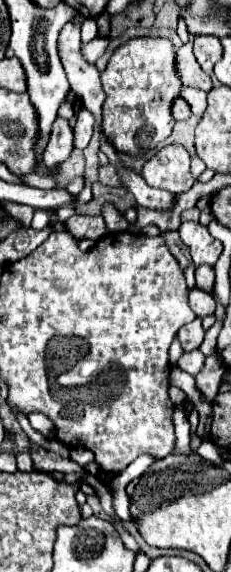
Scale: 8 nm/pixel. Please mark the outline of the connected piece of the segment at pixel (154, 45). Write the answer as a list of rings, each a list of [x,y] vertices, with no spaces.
[[[133,37],[119,45],[101,73],[105,103],[103,131],[117,151],[137,155],[165,141],[175,125],[171,103],[183,87],[175,67],[175,47],[167,37]]]

